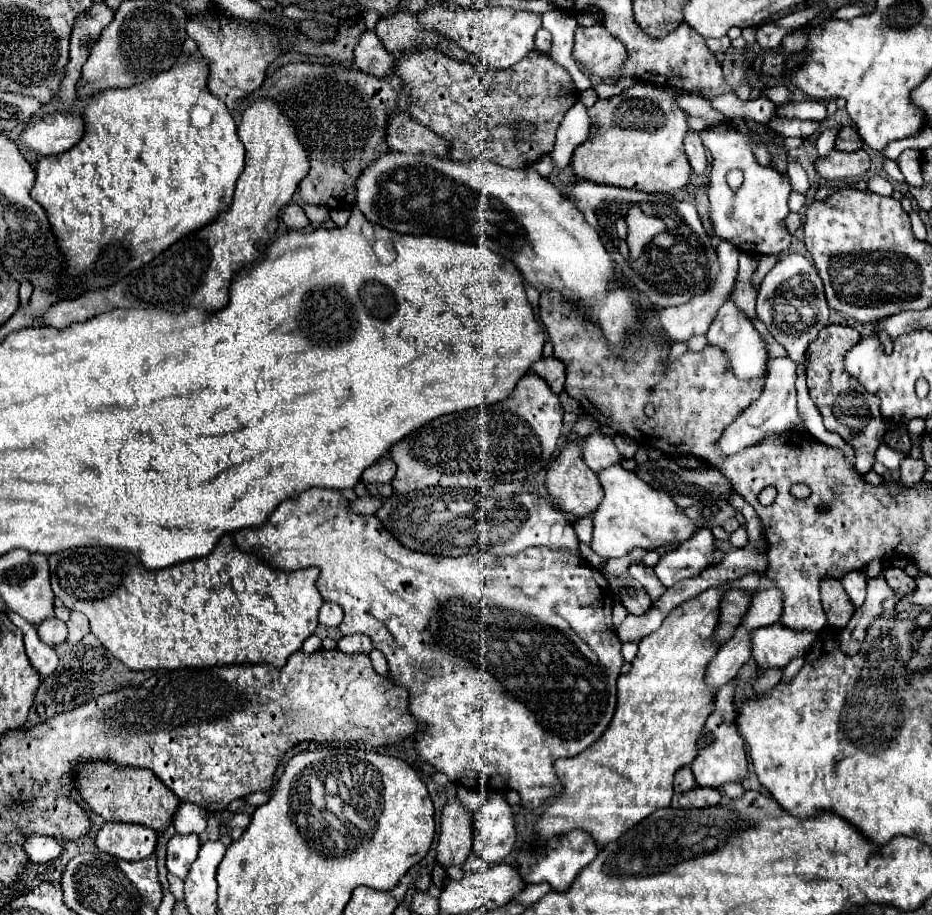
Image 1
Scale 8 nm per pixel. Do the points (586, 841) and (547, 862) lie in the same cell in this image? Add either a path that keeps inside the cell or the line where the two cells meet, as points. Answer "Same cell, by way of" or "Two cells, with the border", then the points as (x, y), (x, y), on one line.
Same cell, by way of (586, 857), (566, 858)

